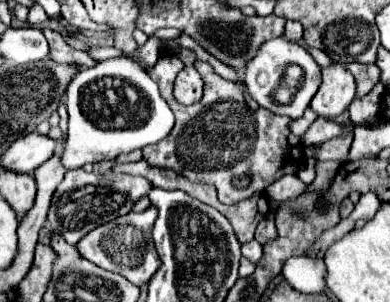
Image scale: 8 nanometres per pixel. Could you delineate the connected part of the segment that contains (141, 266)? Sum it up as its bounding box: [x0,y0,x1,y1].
[77,206,159,286]

